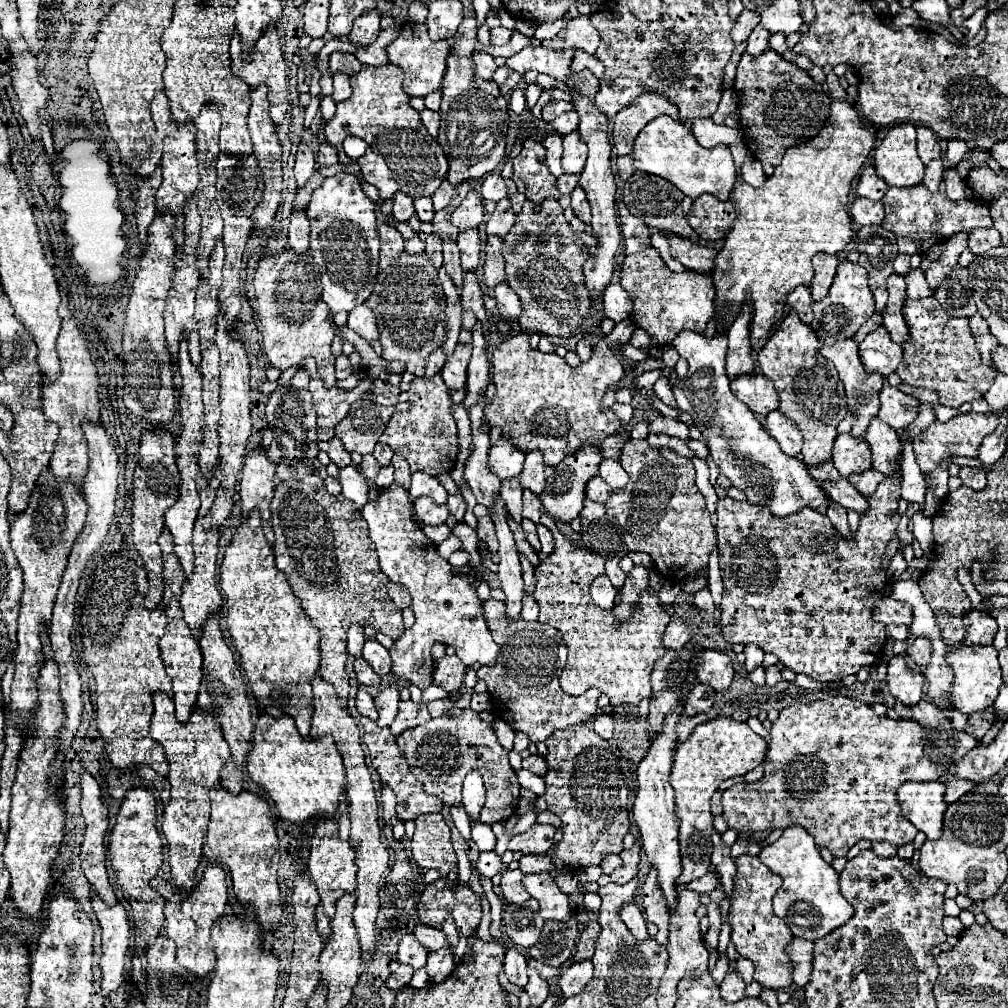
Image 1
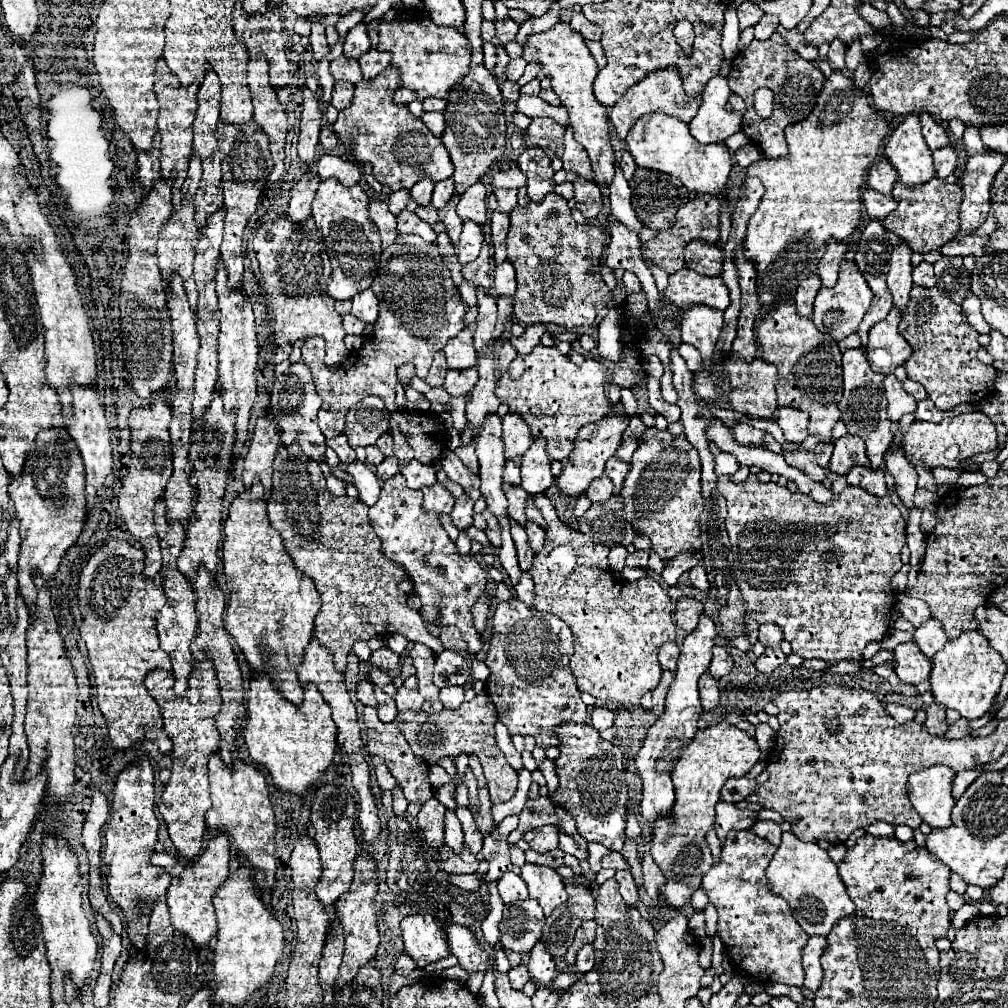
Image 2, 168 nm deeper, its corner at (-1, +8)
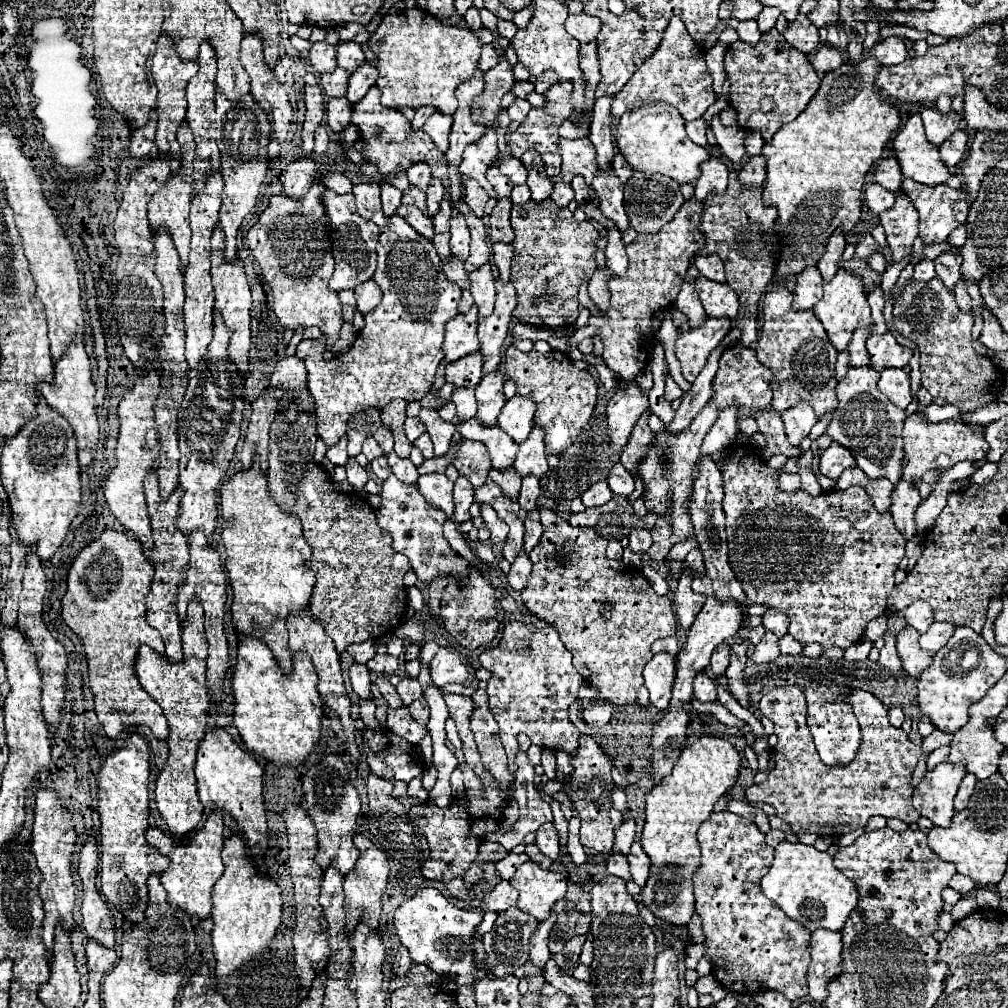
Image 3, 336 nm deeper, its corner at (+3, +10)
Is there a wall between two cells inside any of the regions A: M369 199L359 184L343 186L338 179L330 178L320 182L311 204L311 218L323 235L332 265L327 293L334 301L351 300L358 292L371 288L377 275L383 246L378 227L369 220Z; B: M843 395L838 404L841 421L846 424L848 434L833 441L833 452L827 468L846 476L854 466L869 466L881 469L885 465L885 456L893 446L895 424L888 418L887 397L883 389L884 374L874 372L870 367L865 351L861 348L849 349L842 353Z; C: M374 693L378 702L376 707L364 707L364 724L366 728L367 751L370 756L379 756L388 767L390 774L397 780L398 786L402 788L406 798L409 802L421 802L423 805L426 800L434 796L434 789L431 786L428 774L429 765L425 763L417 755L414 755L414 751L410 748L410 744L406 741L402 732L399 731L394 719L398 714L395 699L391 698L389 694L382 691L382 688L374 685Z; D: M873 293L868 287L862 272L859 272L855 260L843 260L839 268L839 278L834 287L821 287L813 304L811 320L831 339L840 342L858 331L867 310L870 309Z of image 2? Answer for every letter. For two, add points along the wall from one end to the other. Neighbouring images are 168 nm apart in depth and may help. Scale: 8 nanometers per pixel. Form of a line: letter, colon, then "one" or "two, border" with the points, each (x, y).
A: one
B: two, border (848, 434), (854, 433), (861, 439), (865, 447), (868, 465)
C: two, border (376, 706), (377, 717), (381, 721), (393, 722)
D: one

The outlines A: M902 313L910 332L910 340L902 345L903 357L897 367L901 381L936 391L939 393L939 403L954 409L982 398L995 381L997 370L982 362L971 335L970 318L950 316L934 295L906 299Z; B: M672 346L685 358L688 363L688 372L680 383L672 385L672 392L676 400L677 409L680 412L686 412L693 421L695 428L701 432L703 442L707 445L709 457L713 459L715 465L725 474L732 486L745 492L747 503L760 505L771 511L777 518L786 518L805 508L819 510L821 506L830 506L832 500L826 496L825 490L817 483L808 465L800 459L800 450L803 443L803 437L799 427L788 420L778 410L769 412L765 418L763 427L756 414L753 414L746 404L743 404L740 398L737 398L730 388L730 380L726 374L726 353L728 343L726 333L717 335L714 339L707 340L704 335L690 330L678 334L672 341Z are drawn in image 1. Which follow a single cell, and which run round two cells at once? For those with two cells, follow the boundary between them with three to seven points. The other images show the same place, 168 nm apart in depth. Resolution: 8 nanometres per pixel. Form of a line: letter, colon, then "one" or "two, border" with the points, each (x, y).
A: one
B: two, border (764, 426), (764, 429), (786, 455), (798, 456)

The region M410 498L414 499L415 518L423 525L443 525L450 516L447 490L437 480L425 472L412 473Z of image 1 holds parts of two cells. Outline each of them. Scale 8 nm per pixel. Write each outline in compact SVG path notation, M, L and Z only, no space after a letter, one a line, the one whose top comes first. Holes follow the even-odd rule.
M425 472L412 473L409 491L411 499L426 496L437 505L447 505L447 490L437 477L429 476Z
M426 496L414 499L415 518L423 525L443 525L450 516L447 505L437 505Z

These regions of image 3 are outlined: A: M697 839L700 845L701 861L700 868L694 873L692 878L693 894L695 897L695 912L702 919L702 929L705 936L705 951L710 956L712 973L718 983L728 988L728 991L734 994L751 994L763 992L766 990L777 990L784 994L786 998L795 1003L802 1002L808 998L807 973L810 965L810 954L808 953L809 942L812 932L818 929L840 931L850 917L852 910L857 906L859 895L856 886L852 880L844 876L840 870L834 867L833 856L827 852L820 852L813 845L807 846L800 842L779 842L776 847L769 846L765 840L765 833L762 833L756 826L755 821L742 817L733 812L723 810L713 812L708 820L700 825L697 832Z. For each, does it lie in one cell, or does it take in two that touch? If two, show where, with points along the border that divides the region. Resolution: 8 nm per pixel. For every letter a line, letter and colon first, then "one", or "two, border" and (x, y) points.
A: two, border (775, 847), (771, 864), (759, 881), (759, 888), (790, 917), (812, 931)

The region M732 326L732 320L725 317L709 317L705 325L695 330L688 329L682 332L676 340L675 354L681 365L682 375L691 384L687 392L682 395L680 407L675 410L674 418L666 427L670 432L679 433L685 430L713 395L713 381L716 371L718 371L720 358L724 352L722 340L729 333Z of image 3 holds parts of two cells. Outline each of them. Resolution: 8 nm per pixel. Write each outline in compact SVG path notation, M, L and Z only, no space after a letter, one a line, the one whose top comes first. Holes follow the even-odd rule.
M709 317L700 328L682 332L676 340L675 354L687 382L694 382L704 369L708 356L722 343L733 326L725 317Z
M720 343L708 356L704 369L690 384L687 392L682 395L680 407L675 410L674 418L666 427L670 432L679 433L685 430L710 400L713 395L713 381L723 352L724 344Z

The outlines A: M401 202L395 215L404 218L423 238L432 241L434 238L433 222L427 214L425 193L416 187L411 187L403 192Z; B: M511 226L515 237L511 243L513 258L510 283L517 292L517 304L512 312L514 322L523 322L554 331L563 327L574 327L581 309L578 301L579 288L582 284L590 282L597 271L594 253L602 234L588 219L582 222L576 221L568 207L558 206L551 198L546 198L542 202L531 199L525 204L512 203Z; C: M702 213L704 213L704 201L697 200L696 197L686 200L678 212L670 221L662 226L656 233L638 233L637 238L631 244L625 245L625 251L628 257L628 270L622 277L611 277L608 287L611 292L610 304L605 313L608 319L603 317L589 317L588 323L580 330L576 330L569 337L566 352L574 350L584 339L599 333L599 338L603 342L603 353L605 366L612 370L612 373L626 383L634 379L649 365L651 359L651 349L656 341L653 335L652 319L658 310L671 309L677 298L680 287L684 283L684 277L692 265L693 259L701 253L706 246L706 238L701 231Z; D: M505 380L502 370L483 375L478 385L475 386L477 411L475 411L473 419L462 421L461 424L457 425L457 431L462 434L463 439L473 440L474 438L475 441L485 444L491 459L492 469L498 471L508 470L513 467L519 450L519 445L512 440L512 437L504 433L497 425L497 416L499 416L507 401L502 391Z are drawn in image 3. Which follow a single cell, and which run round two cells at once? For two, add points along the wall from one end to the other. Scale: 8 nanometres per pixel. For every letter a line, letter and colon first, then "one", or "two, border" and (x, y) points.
A: two, border (402, 204), (415, 205), (428, 216)
B: one
C: one
D: two, border (473, 419), (487, 428), (497, 425)

